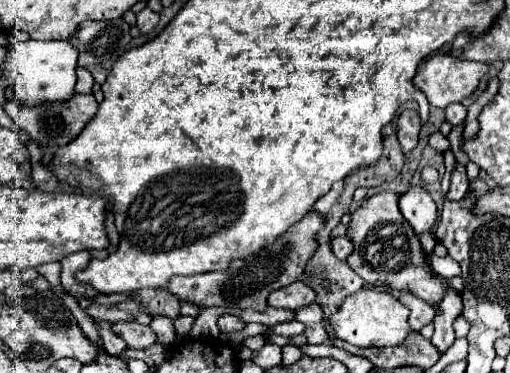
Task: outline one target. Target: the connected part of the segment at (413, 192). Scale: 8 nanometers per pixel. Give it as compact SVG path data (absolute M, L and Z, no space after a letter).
M409 185L409 189L399 197L399 209L417 235L429 231L435 225L437 209L427 187L423 185Z

